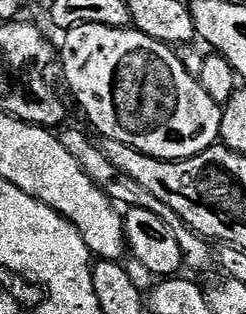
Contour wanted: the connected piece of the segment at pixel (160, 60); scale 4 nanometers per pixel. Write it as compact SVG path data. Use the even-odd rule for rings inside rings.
M78 24L75 28L65 29L62 40L62 76L70 87L76 103L82 107L84 115L90 119L90 124L99 133L99 137L116 142L124 142L124 146L132 146L138 152L151 156L157 160L187 160L204 150L215 147L220 140L220 126L222 125L223 105L213 101L208 92L201 85L199 77L192 74L182 65L182 60L177 56L175 49L168 44L162 44L156 38L148 38L148 34L139 32L137 28L113 28L112 26L100 26L99 24Z

